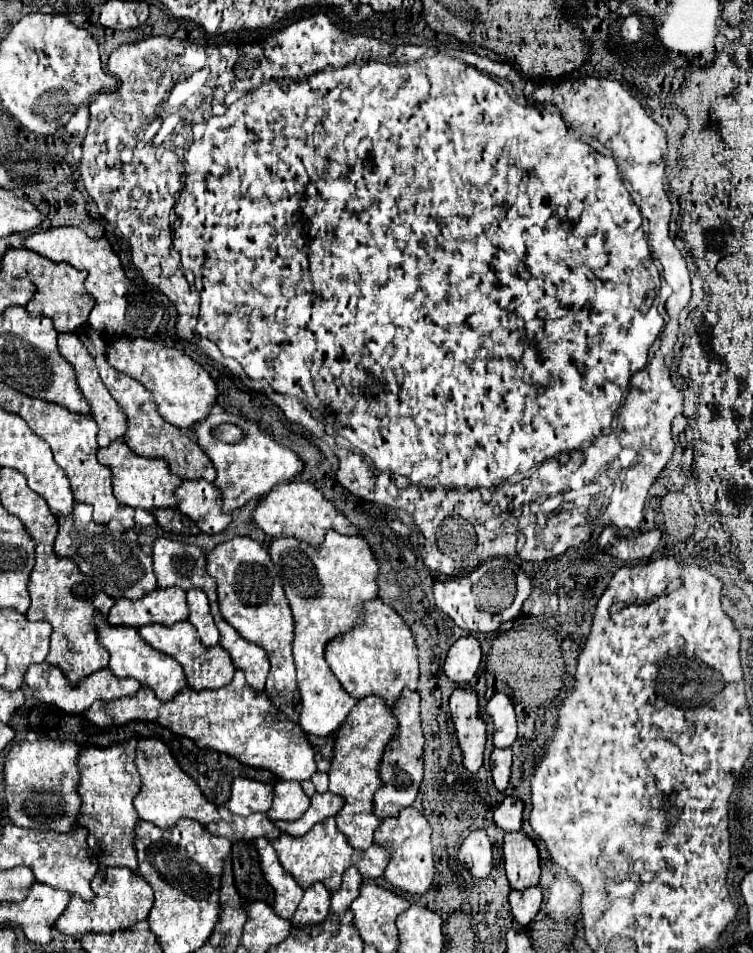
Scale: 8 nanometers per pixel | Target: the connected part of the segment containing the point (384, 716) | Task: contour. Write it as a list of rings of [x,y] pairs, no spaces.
[[[367,696],[355,704],[343,726],[333,734],[333,764],[329,770],[329,790],[345,798],[345,806],[337,812],[337,828],[347,834],[347,840],[356,849],[367,850],[373,844],[379,818],[373,814],[373,794],[381,786],[377,764],[395,732],[395,718],[377,696]]]

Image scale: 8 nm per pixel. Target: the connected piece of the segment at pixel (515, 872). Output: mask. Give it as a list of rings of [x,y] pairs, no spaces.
[[[523,832],[505,834],[503,862],[513,890],[525,890],[539,884],[539,852],[533,840]]]

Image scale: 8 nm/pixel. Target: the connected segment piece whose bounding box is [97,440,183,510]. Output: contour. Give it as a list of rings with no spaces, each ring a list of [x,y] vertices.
[[[113,440],[107,448],[99,448],[97,450],[97,460],[103,466],[109,466],[111,474],[113,474],[113,494],[117,498],[117,502],[127,504],[127,506],[139,506],[143,510],[153,510],[153,508],[175,508],[177,500],[173,496],[175,488],[183,482],[181,478],[177,478],[175,474],[169,472],[167,462],[159,460],[159,458],[143,458],[137,456],[127,444],[123,444],[121,440]]]

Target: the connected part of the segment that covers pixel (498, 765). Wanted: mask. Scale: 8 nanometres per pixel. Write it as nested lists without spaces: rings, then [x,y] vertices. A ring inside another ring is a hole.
[[[493,750],[491,754],[491,774],[493,774],[493,782],[495,788],[499,792],[503,792],[509,784],[509,776],[511,776],[511,750]]]

